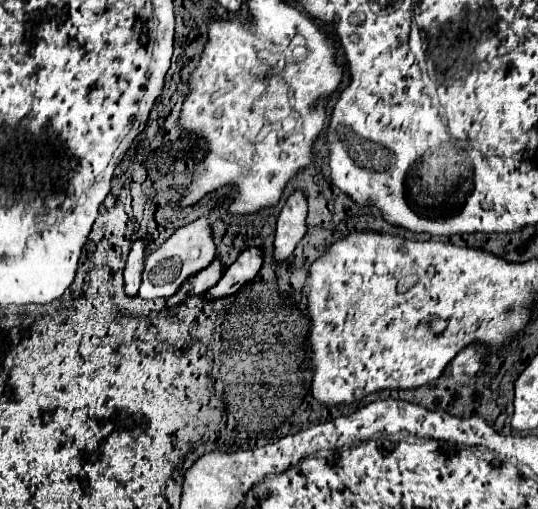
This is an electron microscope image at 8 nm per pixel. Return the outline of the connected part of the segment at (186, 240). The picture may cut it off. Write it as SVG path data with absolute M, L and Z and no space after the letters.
M222 204L214 206L206 216L202 216L200 220L178 228L162 246L158 246L146 260L144 260L144 270L142 270L142 284L140 284L140 292L138 296L144 300L154 300L154 298L170 298L174 296L180 286L196 276L202 268L206 268L216 254L216 246L214 246L214 238L212 238L212 230L210 230L210 222L208 218L212 214L216 214L222 208Z

